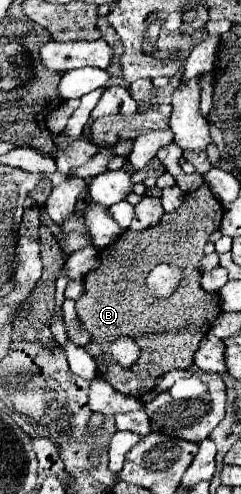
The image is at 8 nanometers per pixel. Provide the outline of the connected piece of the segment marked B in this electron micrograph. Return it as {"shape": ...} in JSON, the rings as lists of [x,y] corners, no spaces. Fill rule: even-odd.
{"shape":[[[186,194],[182,206],[170,214],[164,214],[162,220],[152,228],[146,230],[126,230],[122,232],[114,244],[106,246],[100,250],[98,260],[100,266],[92,272],[88,272],[84,276],[86,282],[86,292],[84,296],[76,302],[76,312],[78,318],[82,320],[82,328],[90,334],[90,344],[86,344],[86,352],[92,354],[94,360],[102,360],[102,364],[106,366],[106,372],[102,374],[118,392],[126,394],[126,396],[134,396],[140,398],[146,392],[150,392],[154,388],[156,378],[160,378],[162,374],[176,370],[176,368],[188,368],[194,362],[194,352],[198,350],[200,340],[210,332],[212,322],[216,320],[216,316],[220,314],[220,296],[202,290],[200,286],[200,258],[204,256],[204,246],[208,242],[208,236],[220,228],[220,220],[222,220],[222,206],[220,202],[214,198],[214,194]],[[156,264],[174,264],[182,270],[182,280],[178,284],[178,288],[174,290],[172,296],[166,298],[156,298],[150,294],[150,290],[146,288],[146,276],[148,272],[156,266]],[[118,338],[132,338],[142,354],[138,356],[138,360],[130,366],[130,368],[122,368],[116,364],[116,360],[110,356],[110,344]]]}

